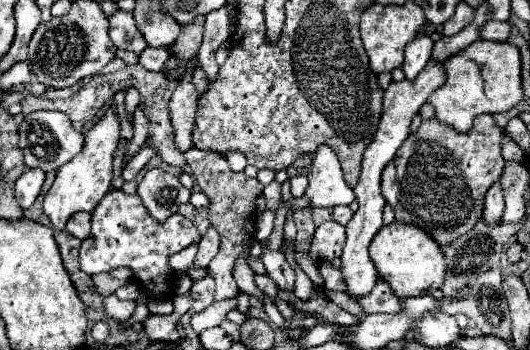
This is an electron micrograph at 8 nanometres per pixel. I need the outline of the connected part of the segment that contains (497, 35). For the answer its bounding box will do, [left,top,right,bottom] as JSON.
[480,21,510,41]

